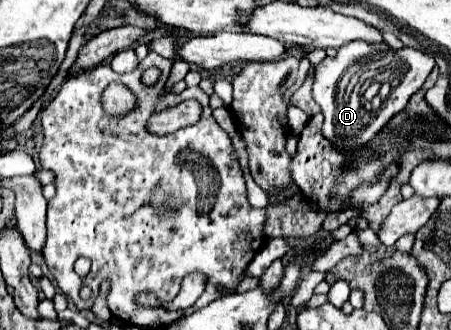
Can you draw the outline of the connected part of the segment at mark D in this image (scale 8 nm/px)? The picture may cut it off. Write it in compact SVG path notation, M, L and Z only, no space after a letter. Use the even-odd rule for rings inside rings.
M367 41L343 45L335 57L325 57L315 67L315 71L319 71L319 85L315 89L313 83L313 99L319 103L321 113L325 115L323 135L339 149L355 149L365 145L387 125L393 115L407 105L411 95L425 83L433 67L435 59L413 47L395 51L385 43ZM375 81L381 83L379 93L373 97L373 101L367 101L363 93Z

